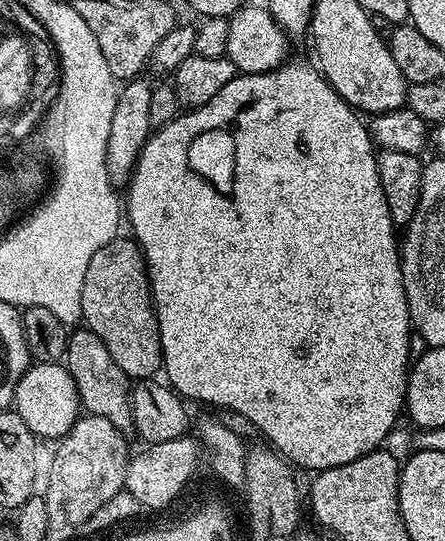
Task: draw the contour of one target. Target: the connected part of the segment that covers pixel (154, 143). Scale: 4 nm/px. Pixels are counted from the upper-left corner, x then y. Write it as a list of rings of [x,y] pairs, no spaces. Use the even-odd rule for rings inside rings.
[[[299,61],[296,65],[284,63],[271,73],[245,73],[236,75],[209,103],[205,103],[200,109],[187,109],[180,112],[178,117],[174,117],[168,125],[158,126],[143,144],[143,149],[139,152],[138,159],[135,160],[135,167],[131,170],[131,180],[125,186],[125,221],[131,224],[130,236],[143,253],[143,261],[147,264],[147,278],[151,284],[151,304],[155,306],[155,318],[159,324],[159,338],[161,339],[161,351],[163,352],[162,372],[167,372],[165,376],[166,384],[170,385],[180,398],[188,402],[200,401],[203,405],[216,405],[219,411],[245,415],[249,423],[260,433],[268,437],[266,440],[292,466],[300,465],[303,469],[318,471],[321,469],[332,469],[341,467],[345,463],[353,463],[353,459],[361,459],[361,455],[371,453],[384,444],[383,440],[391,433],[391,428],[395,425],[399,413],[404,412],[407,399],[407,374],[409,372],[409,358],[411,353],[411,337],[413,338],[413,326],[409,315],[409,303],[405,295],[405,283],[403,282],[403,266],[401,264],[401,245],[395,241],[397,226],[391,221],[389,207],[385,203],[385,195],[381,191],[381,179],[379,178],[379,163],[377,160],[377,149],[371,140],[368,126],[364,118],[346,101],[338,91],[327,82],[326,77],[314,64],[306,65]]]

